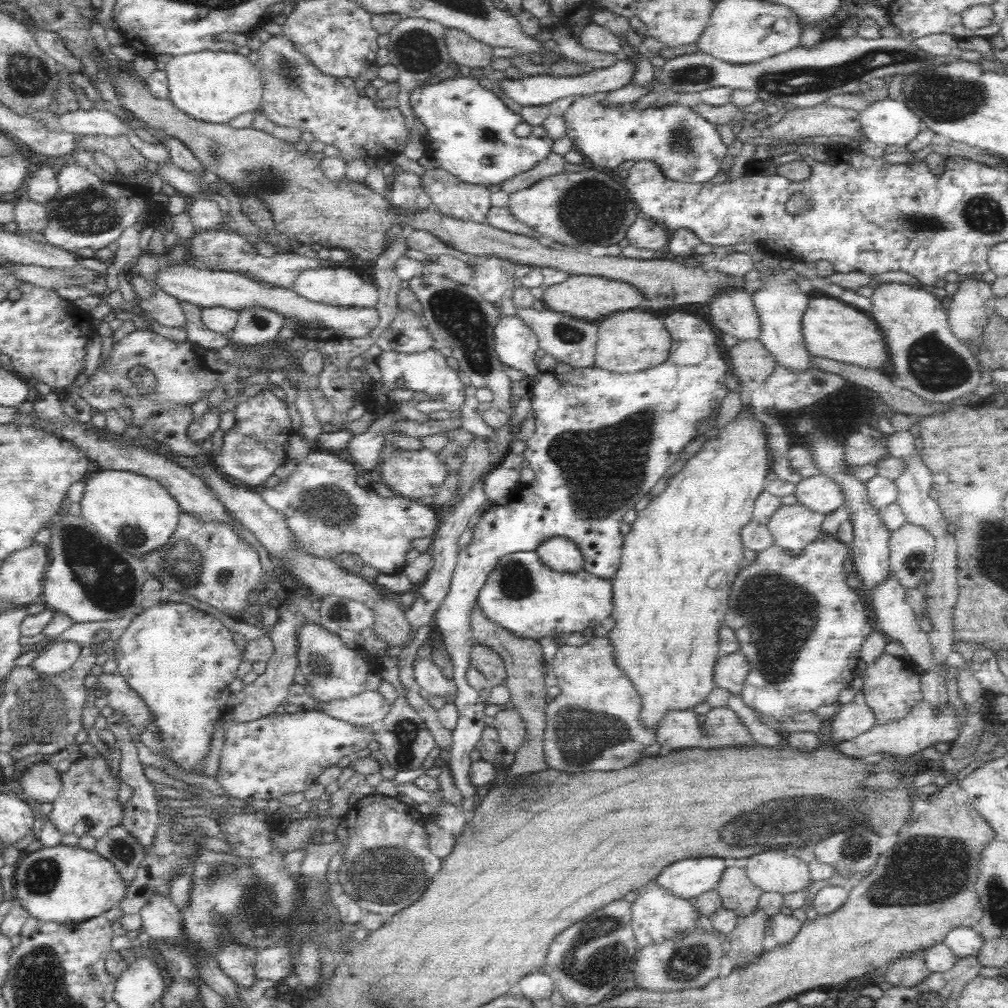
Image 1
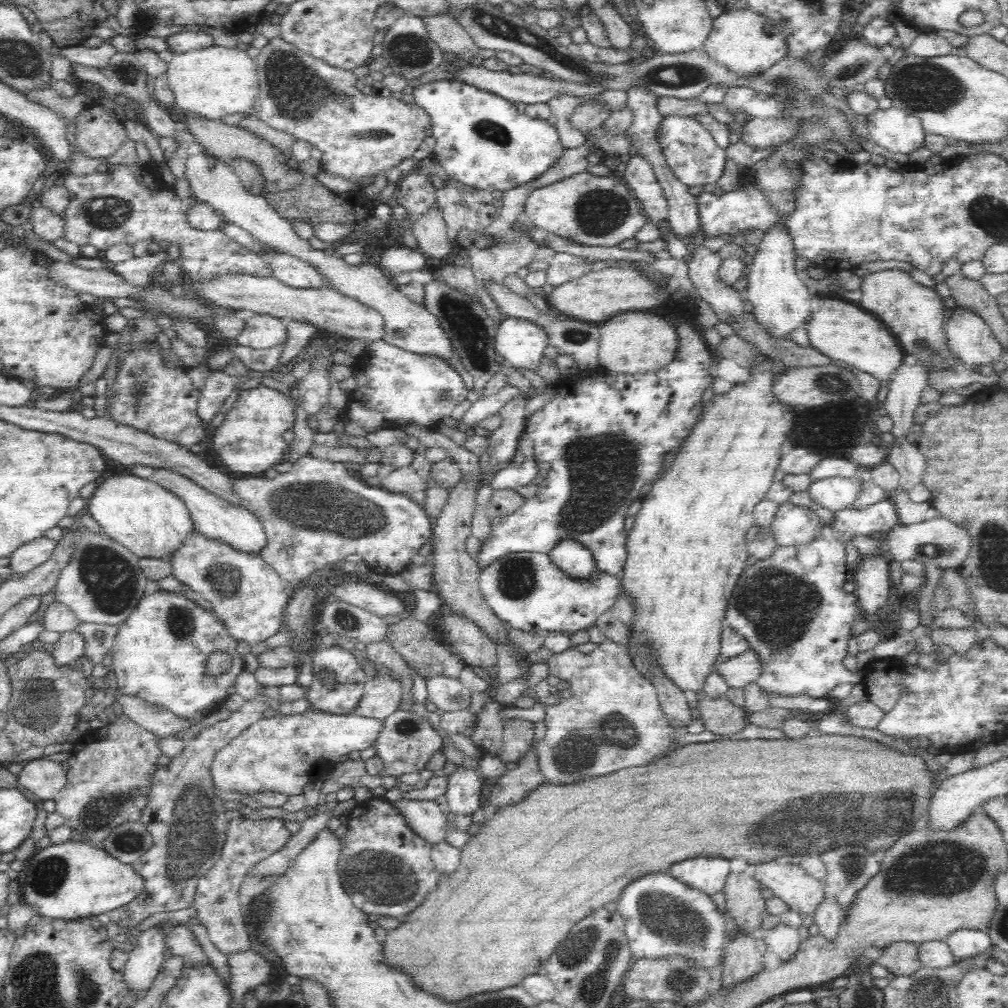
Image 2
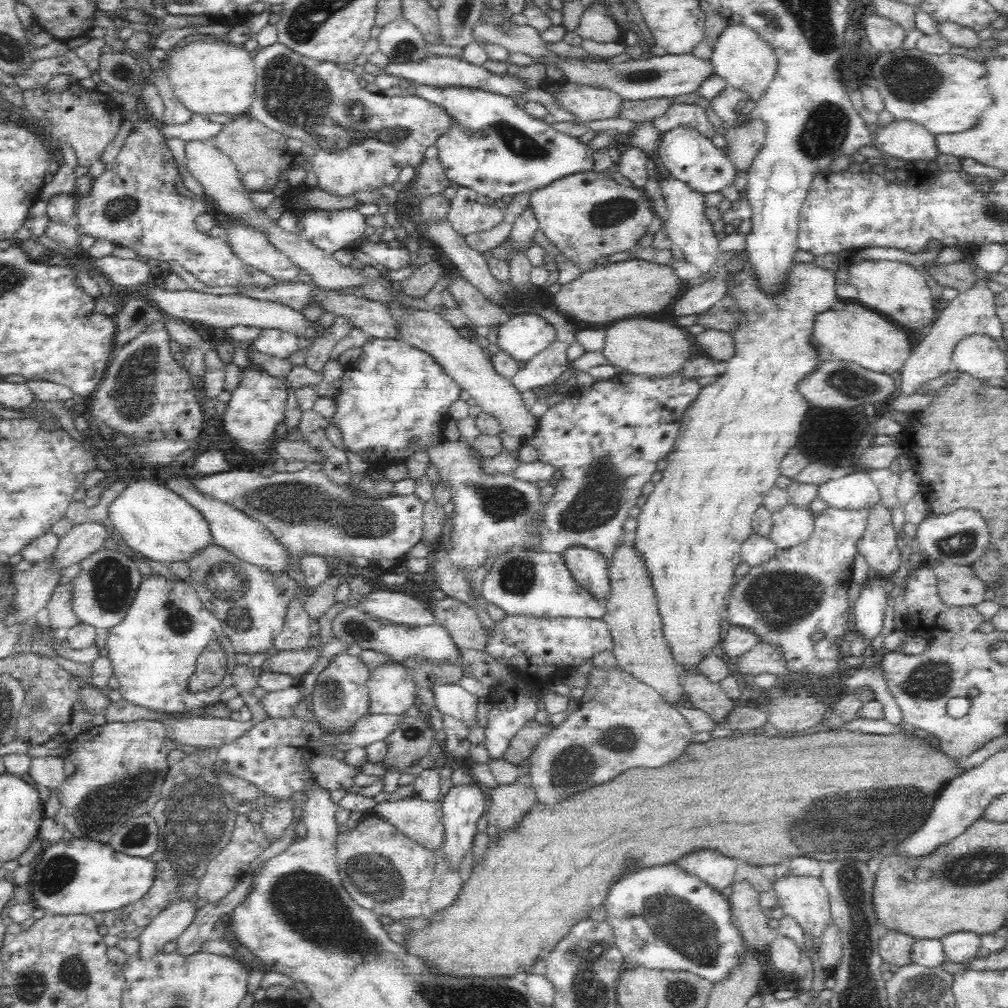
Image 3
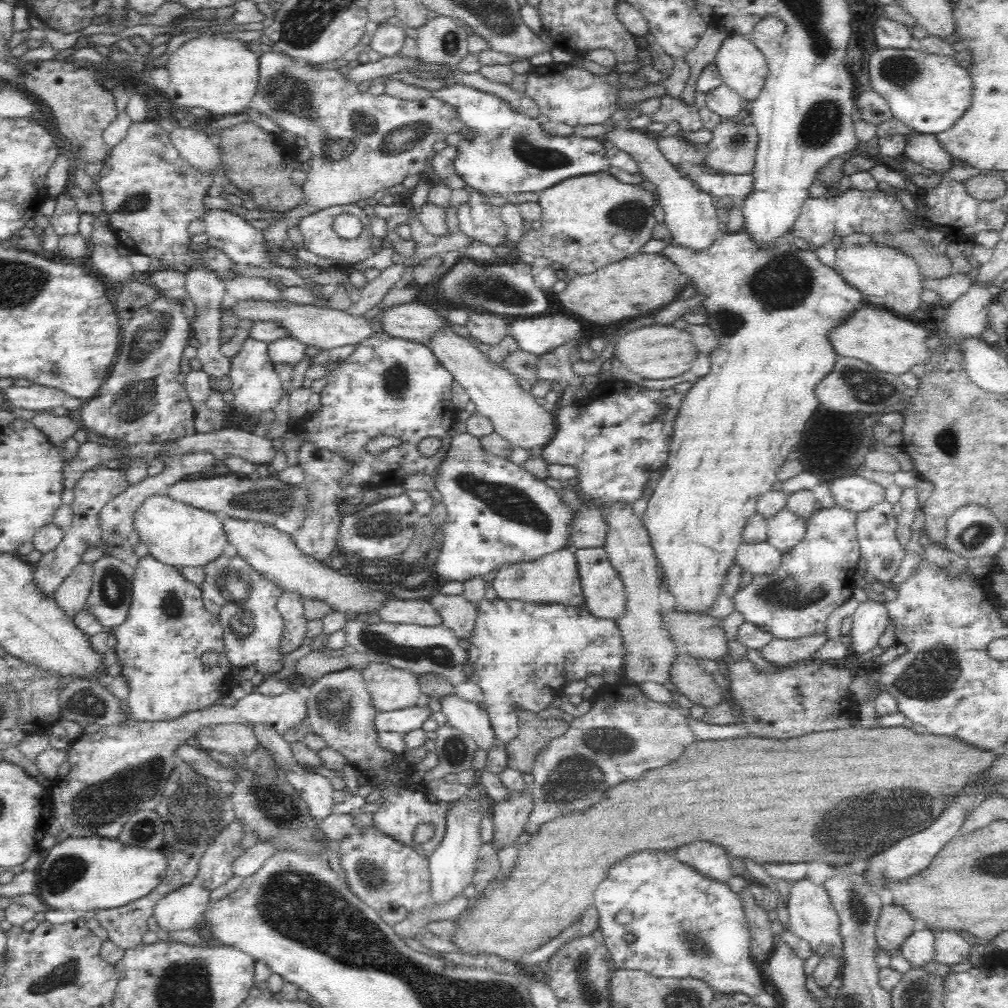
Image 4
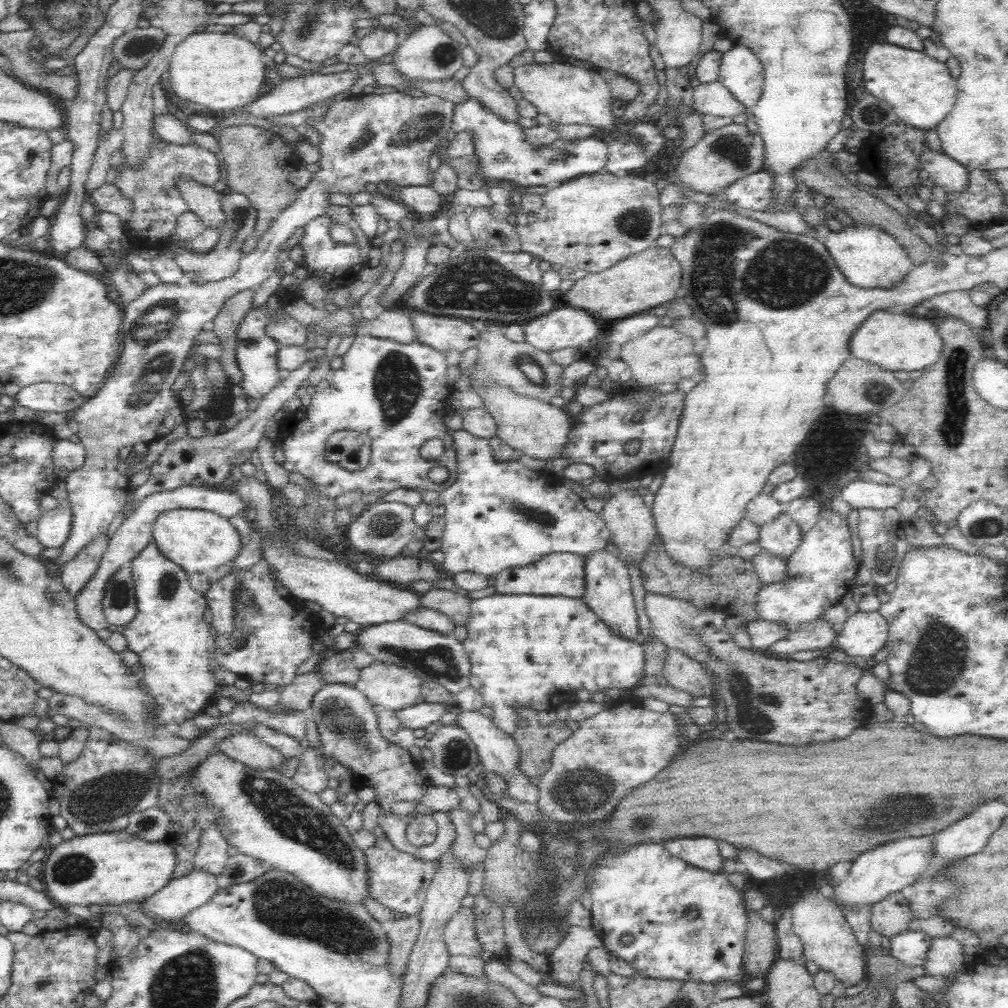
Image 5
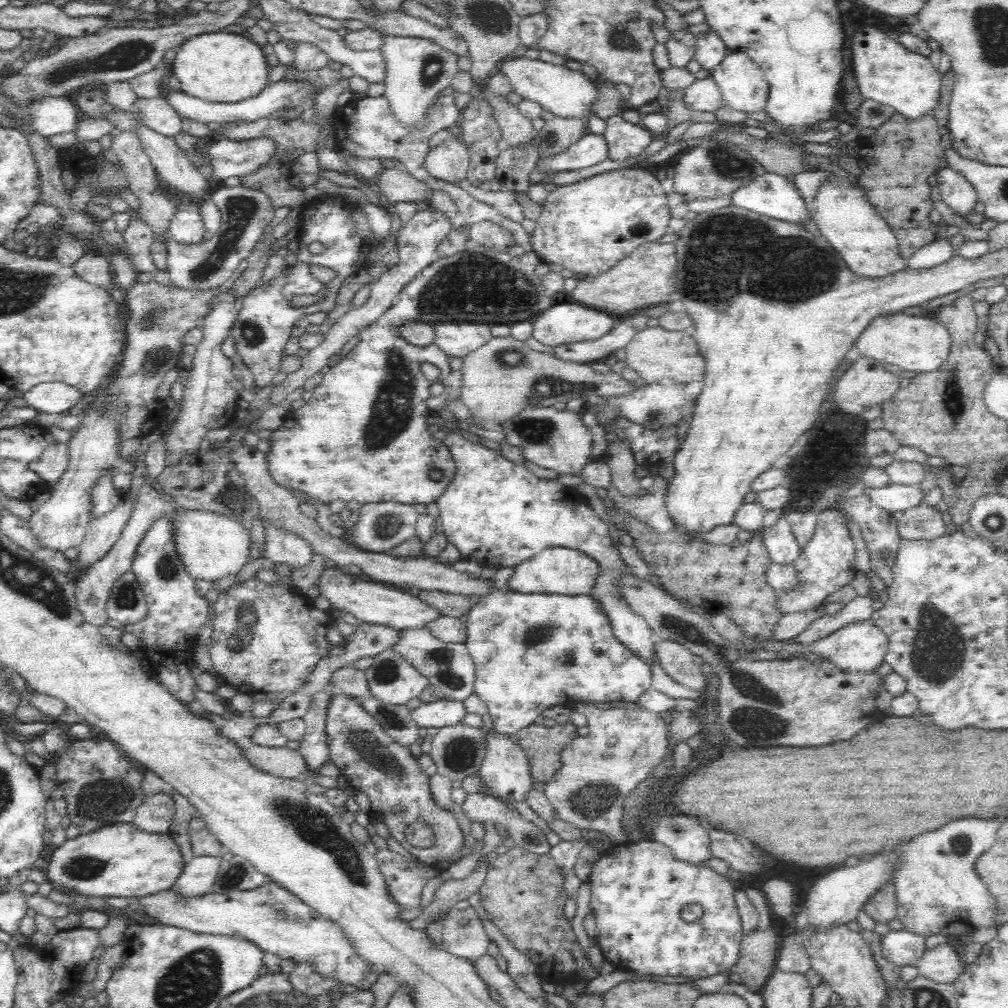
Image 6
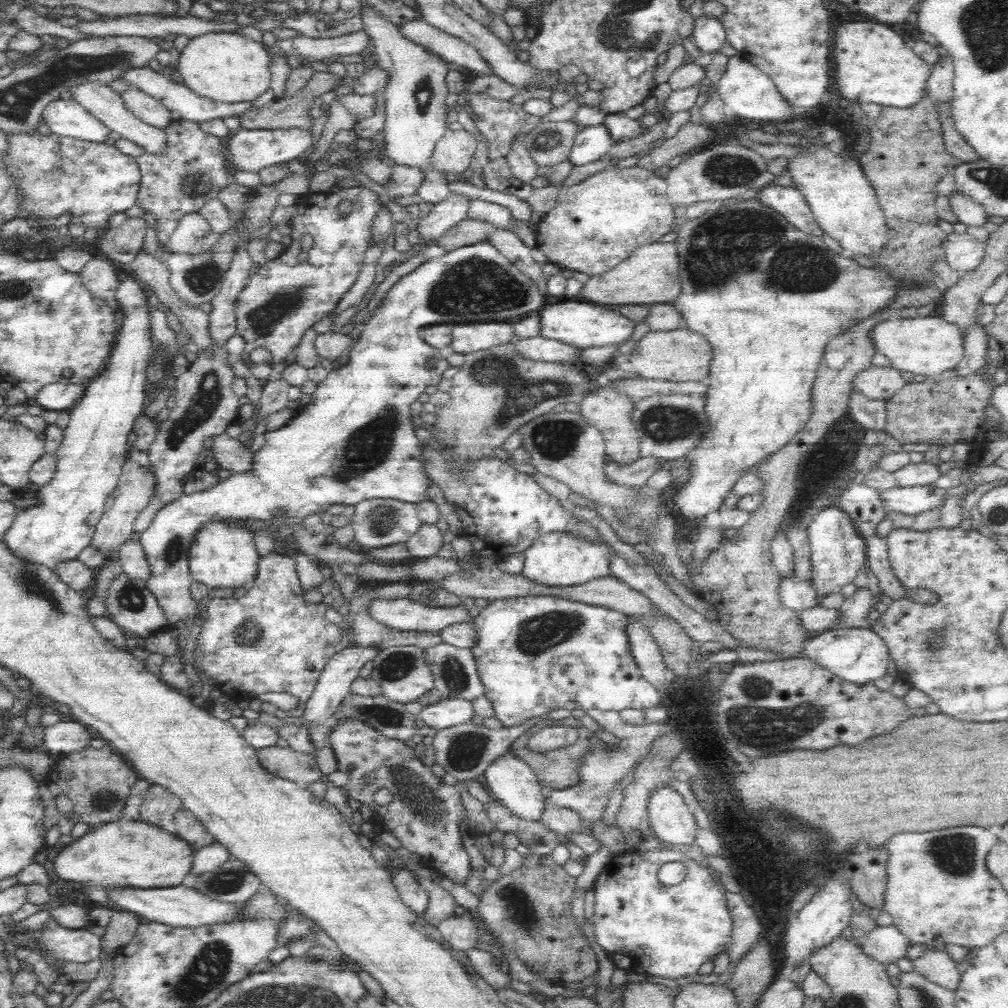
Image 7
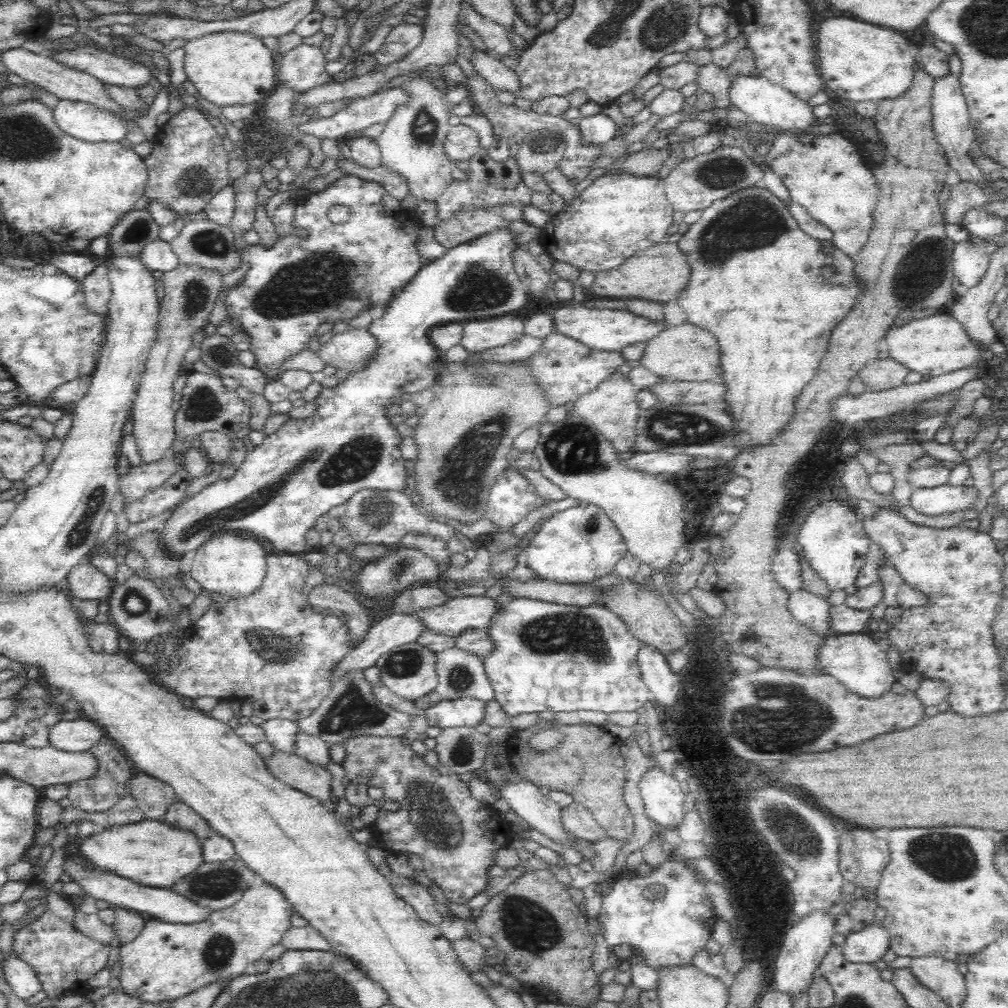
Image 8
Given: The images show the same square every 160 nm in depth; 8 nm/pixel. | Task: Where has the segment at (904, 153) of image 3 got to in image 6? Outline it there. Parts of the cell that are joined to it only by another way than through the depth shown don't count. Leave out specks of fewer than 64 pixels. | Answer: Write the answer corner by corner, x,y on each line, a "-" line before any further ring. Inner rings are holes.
949,167
937,170
935,174
942,201
952,212
965,218
976,212
978,204
974,187

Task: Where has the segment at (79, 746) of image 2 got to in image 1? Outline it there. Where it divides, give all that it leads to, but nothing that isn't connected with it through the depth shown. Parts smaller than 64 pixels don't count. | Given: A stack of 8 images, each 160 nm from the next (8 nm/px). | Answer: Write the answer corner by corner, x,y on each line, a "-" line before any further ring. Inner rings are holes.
97,750
94,758
82,755
68,771
61,773
62,790
53,802
52,812
45,817
60,832
70,832
77,837
90,835
98,840
108,829
122,824
124,805
119,801
119,792
123,782
119,775
112,775
109,764
110,757

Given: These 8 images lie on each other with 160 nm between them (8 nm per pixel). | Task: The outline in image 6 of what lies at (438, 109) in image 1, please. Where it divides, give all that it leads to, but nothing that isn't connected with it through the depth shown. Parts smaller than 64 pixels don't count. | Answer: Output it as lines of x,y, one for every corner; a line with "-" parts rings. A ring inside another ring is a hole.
587,132
562,154
542,156
537,162
537,168
556,170
557,172
580,170
580,168
600,164
606,158
609,158
609,150
603,135

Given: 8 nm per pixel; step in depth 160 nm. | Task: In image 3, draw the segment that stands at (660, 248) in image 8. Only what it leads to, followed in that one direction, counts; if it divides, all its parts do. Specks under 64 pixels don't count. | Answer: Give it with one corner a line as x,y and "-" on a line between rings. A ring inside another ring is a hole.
634,259
583,272
576,280
563,284
561,289
547,300
556,310
566,312
564,315
568,318
572,316
574,320
588,324
604,324
664,310
668,304
674,302
681,285
682,281
675,274
674,265

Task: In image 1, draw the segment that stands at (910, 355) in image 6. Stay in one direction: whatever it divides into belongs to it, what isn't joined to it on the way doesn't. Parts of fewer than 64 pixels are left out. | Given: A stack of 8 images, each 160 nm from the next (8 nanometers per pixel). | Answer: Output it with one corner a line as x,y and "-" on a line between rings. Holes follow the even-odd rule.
831,296
813,298
809,302
803,316
802,331
805,348
811,356
870,370
882,370
890,360
885,334
868,313

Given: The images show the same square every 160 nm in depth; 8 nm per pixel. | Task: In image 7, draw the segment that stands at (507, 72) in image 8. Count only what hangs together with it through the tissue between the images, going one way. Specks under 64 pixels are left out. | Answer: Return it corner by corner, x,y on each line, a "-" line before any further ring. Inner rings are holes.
423,18
407,22
400,29
408,40
431,50
447,62
464,66
478,76
494,75
492,67
473,46
430,26

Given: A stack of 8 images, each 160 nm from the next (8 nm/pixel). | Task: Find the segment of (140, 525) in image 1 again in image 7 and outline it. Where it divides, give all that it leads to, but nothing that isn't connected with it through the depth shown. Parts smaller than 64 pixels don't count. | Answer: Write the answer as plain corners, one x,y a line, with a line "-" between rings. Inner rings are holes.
209,522
196,534
189,550
189,574
193,582
213,588
240,588
253,584
262,564
254,535
233,523

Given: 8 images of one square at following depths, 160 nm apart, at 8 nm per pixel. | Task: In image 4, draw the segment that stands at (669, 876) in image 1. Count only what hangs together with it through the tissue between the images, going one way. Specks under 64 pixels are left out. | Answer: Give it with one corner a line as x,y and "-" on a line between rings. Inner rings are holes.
690,842
676,850
676,858
680,862
691,866
700,874
726,882
732,876
730,861
732,858
726,854
726,850
712,842

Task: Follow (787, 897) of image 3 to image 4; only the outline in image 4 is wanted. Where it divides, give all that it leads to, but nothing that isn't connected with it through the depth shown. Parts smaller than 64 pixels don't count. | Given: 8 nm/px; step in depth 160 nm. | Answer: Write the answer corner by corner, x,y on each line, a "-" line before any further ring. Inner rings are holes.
798,880
792,886
786,908
789,914
790,932
795,934
798,940
805,940
812,954
817,954
820,959
829,956
836,957
837,964
843,969
846,961
840,934
840,919
825,886
815,884
810,880

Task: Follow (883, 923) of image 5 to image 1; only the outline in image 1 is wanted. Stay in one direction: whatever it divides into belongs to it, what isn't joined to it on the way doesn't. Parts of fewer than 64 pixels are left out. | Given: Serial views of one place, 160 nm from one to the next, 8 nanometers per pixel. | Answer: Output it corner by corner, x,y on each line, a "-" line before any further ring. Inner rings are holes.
921,952
900,956
888,965
885,980
894,986
914,986
930,974

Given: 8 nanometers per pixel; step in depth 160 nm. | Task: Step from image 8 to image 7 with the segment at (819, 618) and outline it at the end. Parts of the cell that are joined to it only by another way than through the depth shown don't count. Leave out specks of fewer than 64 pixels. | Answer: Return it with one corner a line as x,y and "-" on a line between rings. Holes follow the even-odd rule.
795,574
790,578
781,579
779,595
786,608
799,613
816,608
821,600
813,584
798,579

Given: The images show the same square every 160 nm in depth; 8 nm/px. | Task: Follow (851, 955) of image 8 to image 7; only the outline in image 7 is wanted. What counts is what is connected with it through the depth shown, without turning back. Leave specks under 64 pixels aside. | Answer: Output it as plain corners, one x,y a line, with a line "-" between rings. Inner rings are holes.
878,925
860,939
862,953
884,965
896,963
900,958
904,958
908,947
900,930
892,925

